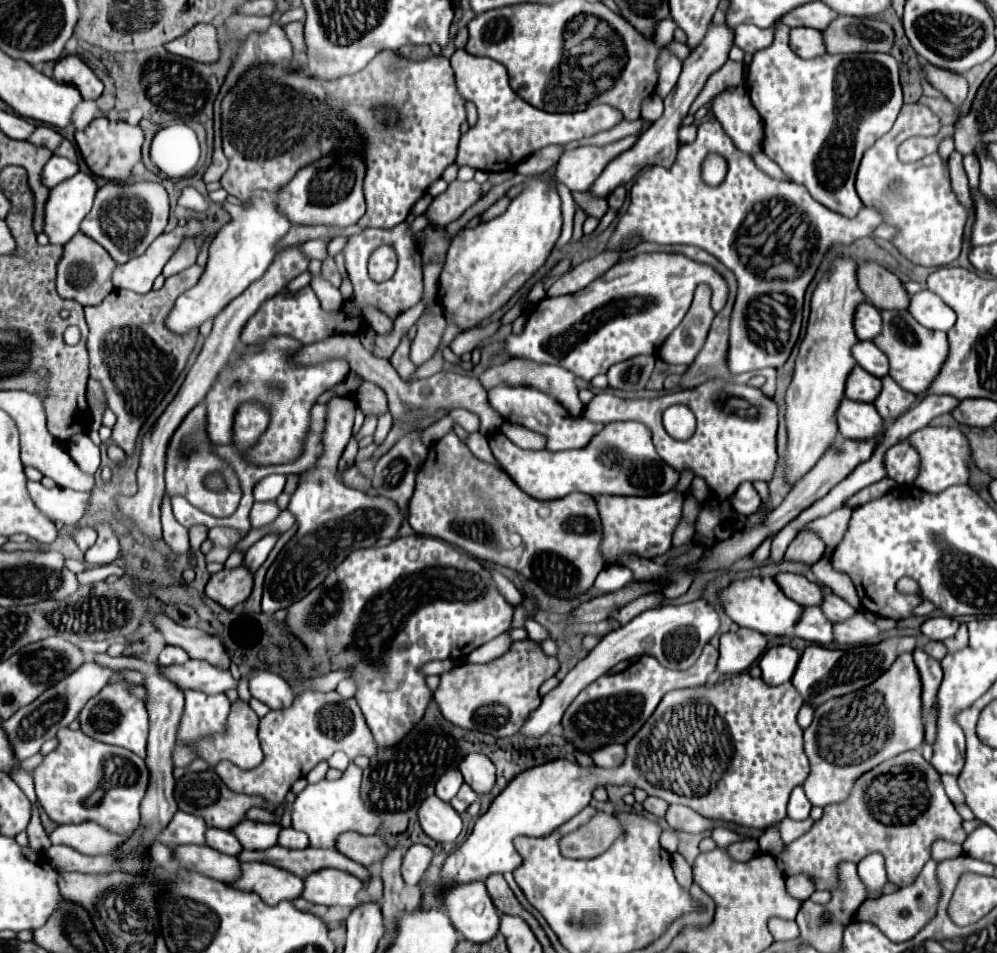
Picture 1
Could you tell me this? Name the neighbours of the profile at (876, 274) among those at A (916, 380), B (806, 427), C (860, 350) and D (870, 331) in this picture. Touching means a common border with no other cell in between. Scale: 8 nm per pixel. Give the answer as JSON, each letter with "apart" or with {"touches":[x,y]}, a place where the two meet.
{"A":{"touches":[893,309]},"B":{"touches":[858,284]},"C":"apart","D":{"touches":[873,305]}}

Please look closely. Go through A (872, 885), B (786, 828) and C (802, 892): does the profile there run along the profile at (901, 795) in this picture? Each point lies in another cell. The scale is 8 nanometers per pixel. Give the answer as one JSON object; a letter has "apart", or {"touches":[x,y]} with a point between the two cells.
{"A":{"touches":[883,858]},"B":{"touches":[802,834]},"C":{"touches":[807,874]}}

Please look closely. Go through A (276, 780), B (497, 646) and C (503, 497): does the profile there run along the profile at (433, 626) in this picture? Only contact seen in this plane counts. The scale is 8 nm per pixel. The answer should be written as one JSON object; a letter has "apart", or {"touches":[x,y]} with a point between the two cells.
{"A":{"touches":[366,722]},"B":{"touches":[487,641]},"C":{"touches":[452,545]}}

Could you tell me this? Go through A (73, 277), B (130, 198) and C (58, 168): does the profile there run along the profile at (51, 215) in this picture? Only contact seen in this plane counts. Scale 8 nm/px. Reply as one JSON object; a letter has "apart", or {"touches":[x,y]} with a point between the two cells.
{"A":{"touches":[70,238]},"B":{"touches":[90,209]},"C":{"touches":[64,179]}}

